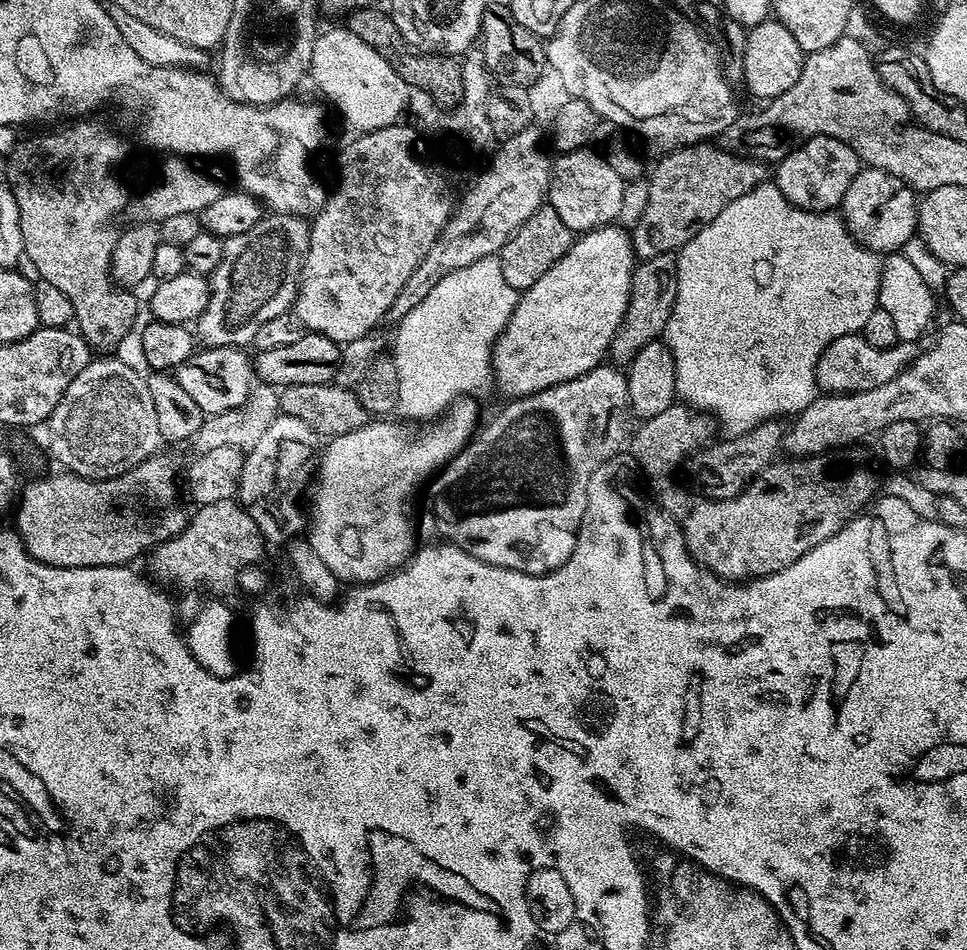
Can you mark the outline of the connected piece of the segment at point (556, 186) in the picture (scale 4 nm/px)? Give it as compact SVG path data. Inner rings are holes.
M586 147L557 155L552 160L552 175L548 177L547 203L551 204L554 210L558 210L558 218L562 218L562 222L566 222L566 226L570 226L574 234L609 227L617 221L618 209L622 207L622 190L626 181L614 174L610 162L606 162L599 151L592 151L591 147Z

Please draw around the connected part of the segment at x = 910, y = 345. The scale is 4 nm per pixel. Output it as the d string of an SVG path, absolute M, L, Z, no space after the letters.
M861 333L843 335L828 344L819 356L816 367L817 387L828 394L865 392L885 385L904 368L908 368L920 356L922 346L919 341L900 341L892 347L876 348L866 342Z

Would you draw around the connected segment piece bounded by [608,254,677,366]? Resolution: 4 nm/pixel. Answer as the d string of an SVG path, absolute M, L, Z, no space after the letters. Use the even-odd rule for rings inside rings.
M662 255L652 257L635 265L632 273L632 289L628 295L628 305L624 311L622 322L618 326L616 336L608 348L611 363L616 366L626 366L652 340L663 333L666 322L672 313L672 300L664 300L664 291L669 291L674 280L677 257L675 255Z

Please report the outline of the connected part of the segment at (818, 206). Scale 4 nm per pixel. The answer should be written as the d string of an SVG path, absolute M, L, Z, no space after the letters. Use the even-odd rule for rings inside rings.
M815 136L802 141L795 150L778 161L776 172L774 168L774 183L795 208L807 212L830 212L839 209L850 182L854 182L861 167L860 159L854 150L850 150L850 146L838 142L838 138Z

